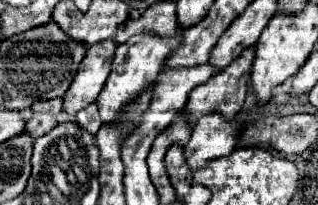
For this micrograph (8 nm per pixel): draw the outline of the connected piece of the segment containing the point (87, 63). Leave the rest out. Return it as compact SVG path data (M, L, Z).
M100 41L98 45L88 47L86 57L82 59L78 73L64 95L64 111L68 115L76 115L80 109L96 101L110 75L114 51L114 41Z

